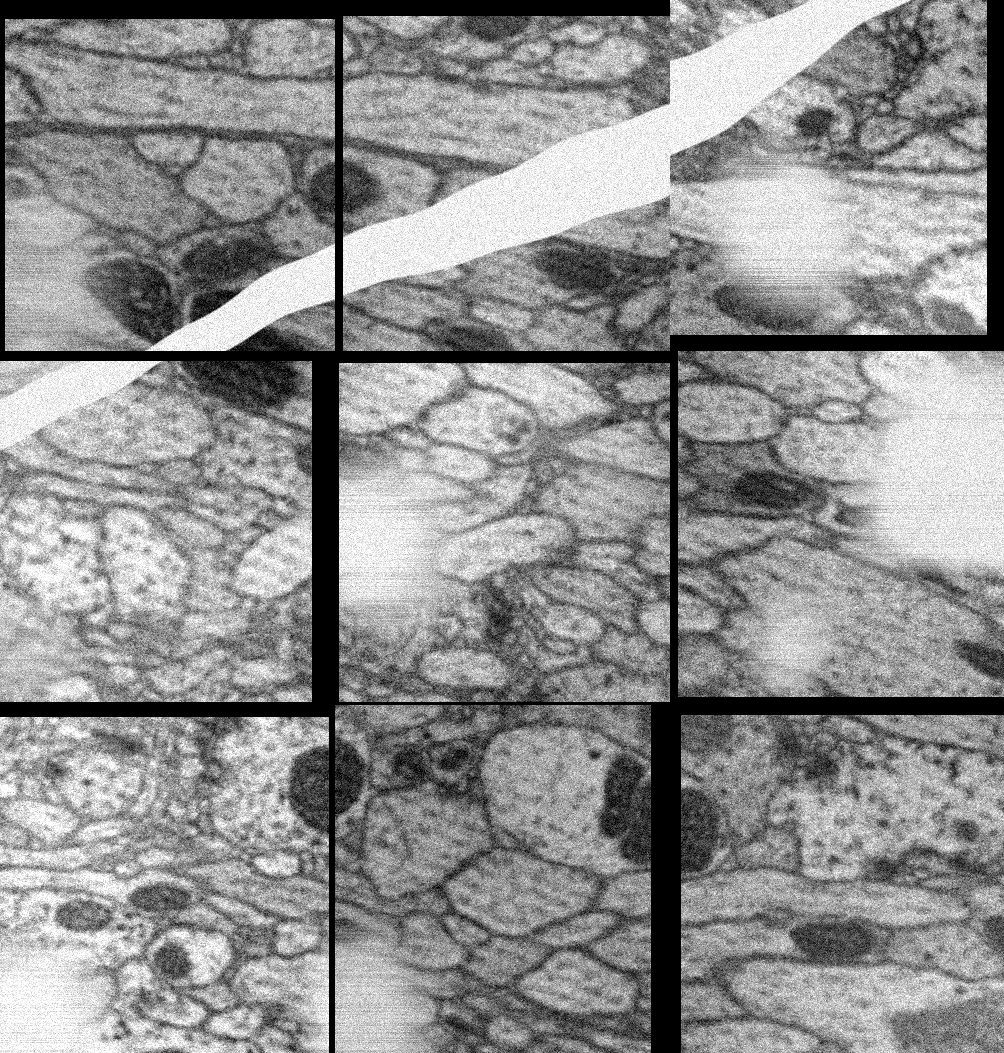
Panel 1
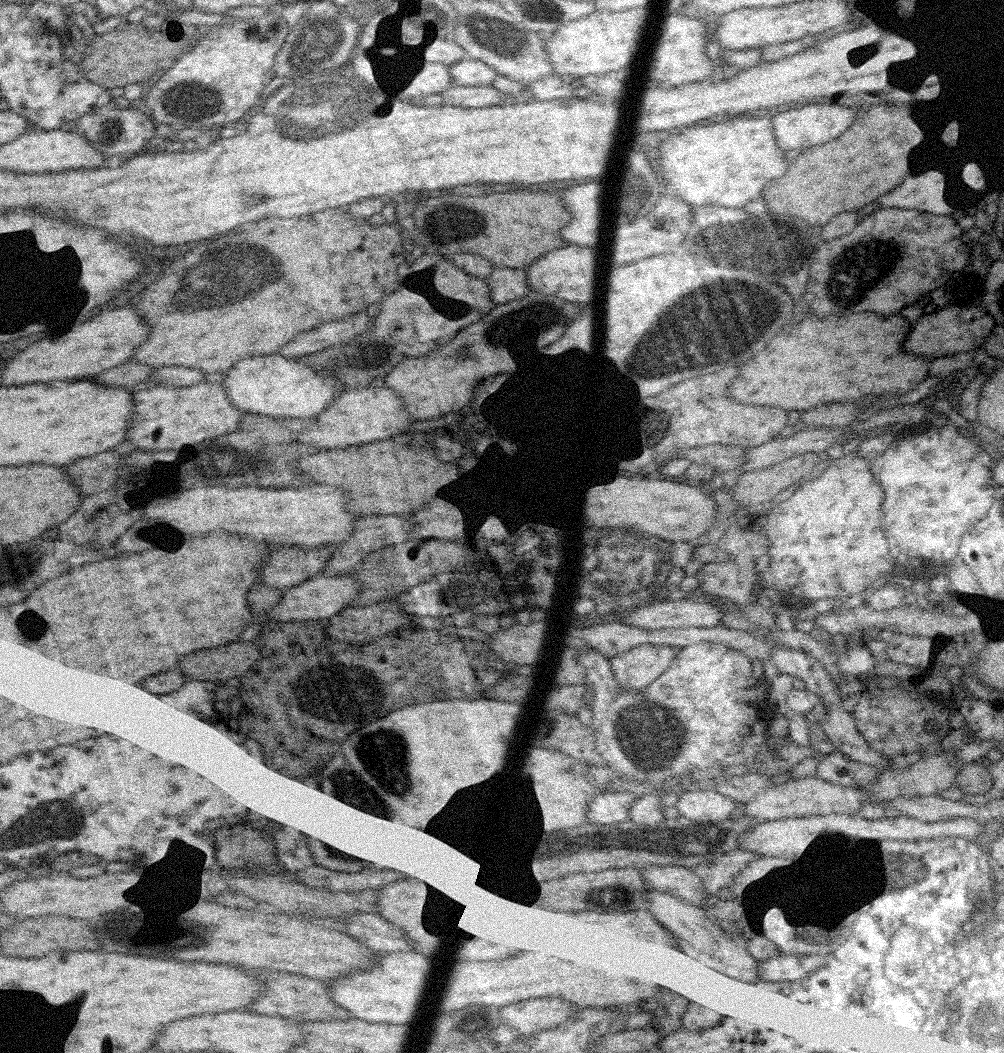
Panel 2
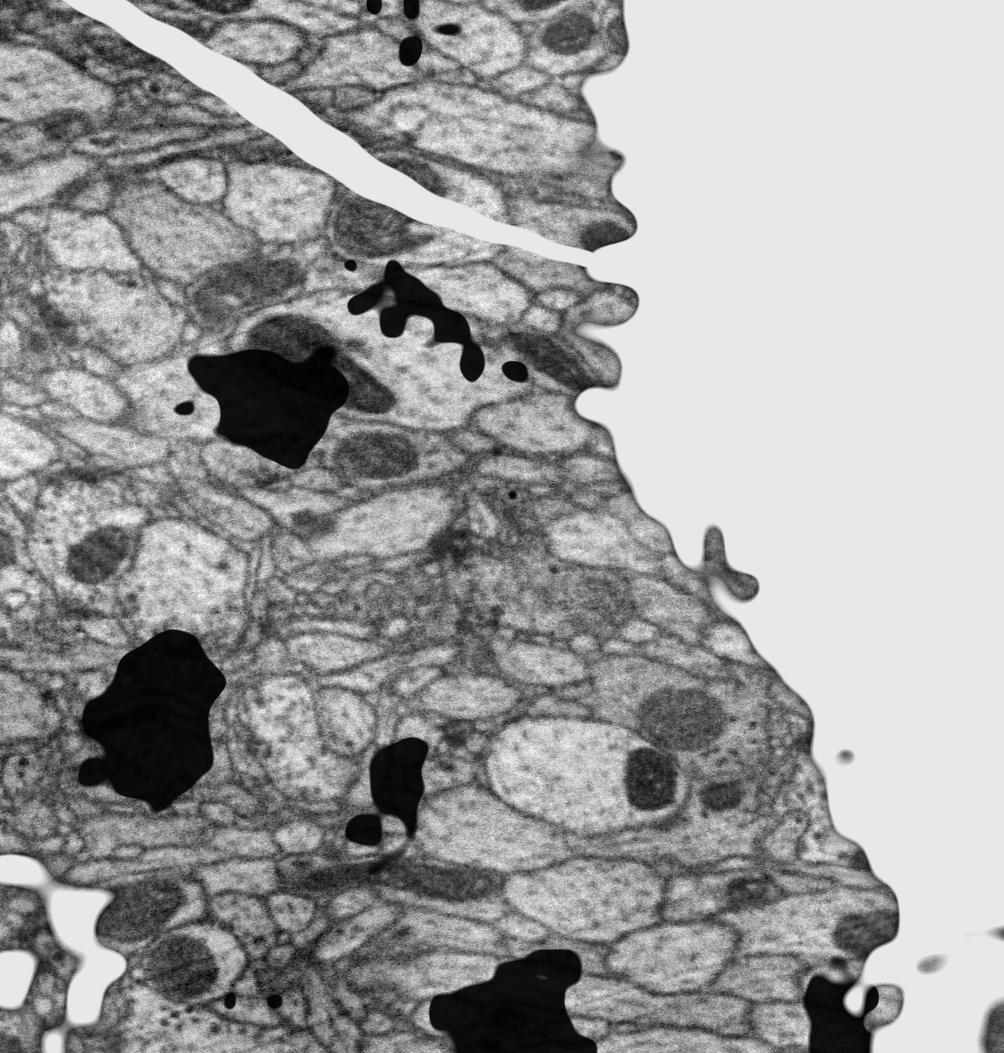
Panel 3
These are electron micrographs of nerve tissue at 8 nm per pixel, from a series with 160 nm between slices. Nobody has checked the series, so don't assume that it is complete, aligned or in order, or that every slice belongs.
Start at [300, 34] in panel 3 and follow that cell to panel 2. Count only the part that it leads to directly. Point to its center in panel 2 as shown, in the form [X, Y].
[745, 29]

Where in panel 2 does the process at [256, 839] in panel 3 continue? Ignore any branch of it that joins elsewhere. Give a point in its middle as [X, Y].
[811, 796]

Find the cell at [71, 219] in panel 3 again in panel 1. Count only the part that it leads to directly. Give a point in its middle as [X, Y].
[17, 195]

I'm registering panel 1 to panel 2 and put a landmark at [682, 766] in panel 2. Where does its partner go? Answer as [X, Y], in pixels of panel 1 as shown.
[311, 824]

